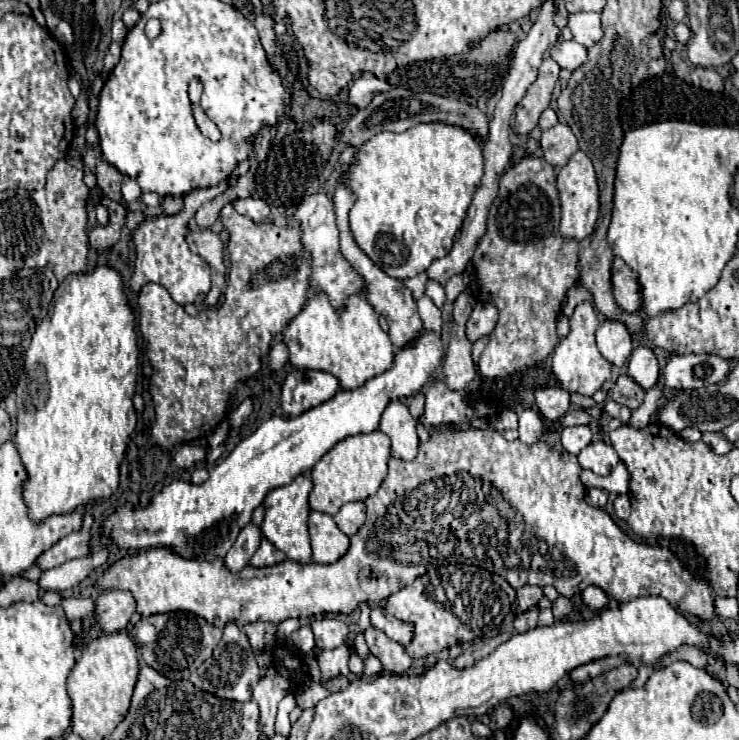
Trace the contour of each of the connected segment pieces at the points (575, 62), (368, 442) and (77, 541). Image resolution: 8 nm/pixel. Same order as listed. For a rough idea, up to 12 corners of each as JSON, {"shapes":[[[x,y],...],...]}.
{"shapes":[[[559,40],[551,58],[567,70],[587,62],[587,48]],[[381,430],[341,440],[311,470],[311,508],[333,516],[387,476]],[[93,514],[83,528],[45,550],[35,566],[49,570],[89,556]]]}

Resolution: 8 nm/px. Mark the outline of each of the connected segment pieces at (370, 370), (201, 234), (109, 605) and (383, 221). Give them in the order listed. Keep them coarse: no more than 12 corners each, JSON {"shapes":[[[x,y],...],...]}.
{"shapes":[[[319,292],[283,332],[295,368],[355,390],[393,364],[377,312]],[[211,230],[189,232],[187,242],[211,266],[205,298],[215,306],[225,284],[223,242]],[[131,592],[95,598],[95,622],[105,634],[125,630],[135,612]],[[449,124],[381,132],[345,170],[391,278],[449,254],[483,176]]]}

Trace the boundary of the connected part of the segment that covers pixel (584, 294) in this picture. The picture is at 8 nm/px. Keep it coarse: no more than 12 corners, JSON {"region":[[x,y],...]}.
{"region":[[575,284],[563,300],[563,314],[571,316],[579,302],[591,300],[591,294]]}

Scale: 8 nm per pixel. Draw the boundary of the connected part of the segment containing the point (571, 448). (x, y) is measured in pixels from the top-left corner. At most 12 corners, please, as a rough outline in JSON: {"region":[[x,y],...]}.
{"region":[[587,424],[561,430],[563,448],[579,454],[593,440]]}

